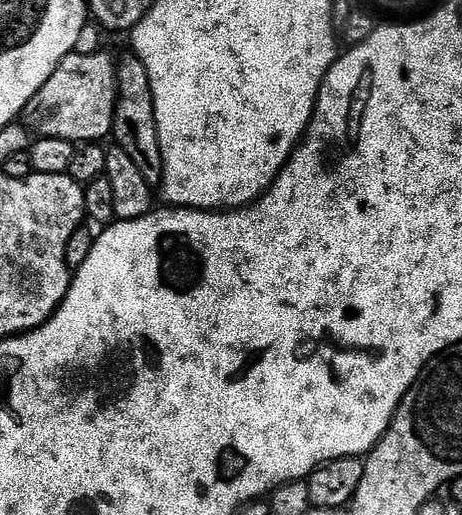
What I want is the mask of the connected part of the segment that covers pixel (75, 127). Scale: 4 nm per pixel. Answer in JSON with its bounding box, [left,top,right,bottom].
[21,53,118,145]

